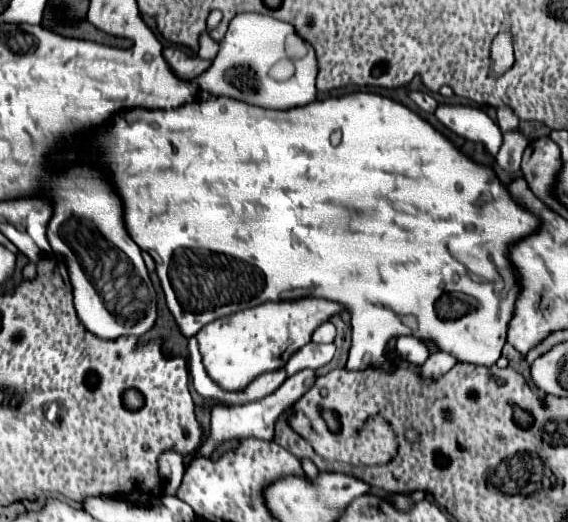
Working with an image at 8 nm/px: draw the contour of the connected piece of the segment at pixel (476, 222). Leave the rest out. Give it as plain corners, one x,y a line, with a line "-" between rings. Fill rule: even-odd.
361,91
343,97
329,97
325,101
313,101
285,111
263,109
235,101
231,97
209,97
205,93
181,107
125,109
111,117
109,122
101,123
93,133
79,137
71,147
65,147
65,151
51,153
47,161
57,161
57,169
65,169
73,163
93,163
109,173
109,183
123,203
123,219
129,237
139,245
139,249
151,253
155,261
159,257
157,275
165,291
167,307
185,339
191,339
203,325
217,317
231,315
267,301
279,301
283,291
309,289
313,297
333,299
345,305
345,309
351,313
351,351
347,369
365,369
365,365
392,369
391,362
385,359
387,343
391,337
399,335
413,335
423,341
431,339
441,351
457,357
457,361
485,367
493,365
501,357
505,329
509,317
513,317
513,305
519,293
513,265
507,259
507,247
511,241
537,231
539,225
539,221
529,211
521,209
521,205
515,205
491,167
483,167
467,159
437,129
433,129
405,105
375,93
-
335,131
341,133
341,141
337,145
331,143
331,133
-
405,315
413,315
415,323
403,325

